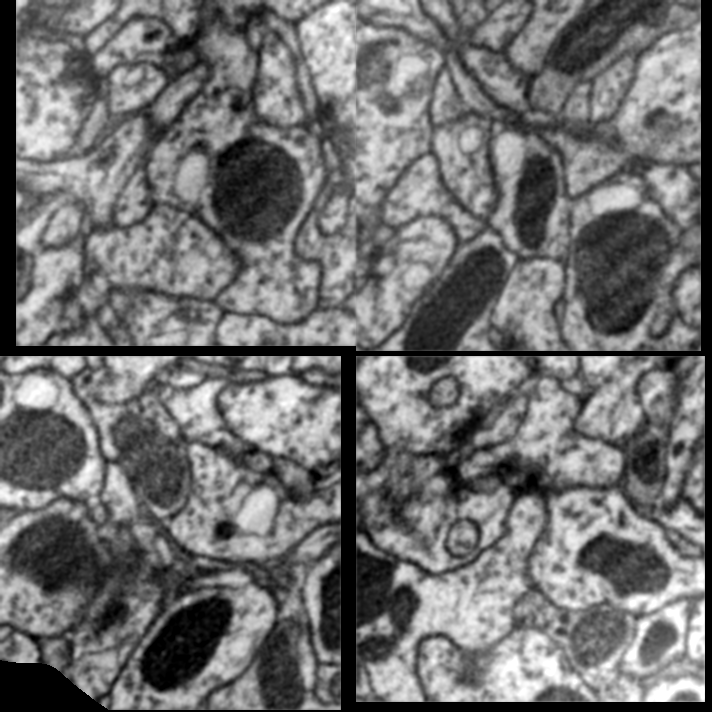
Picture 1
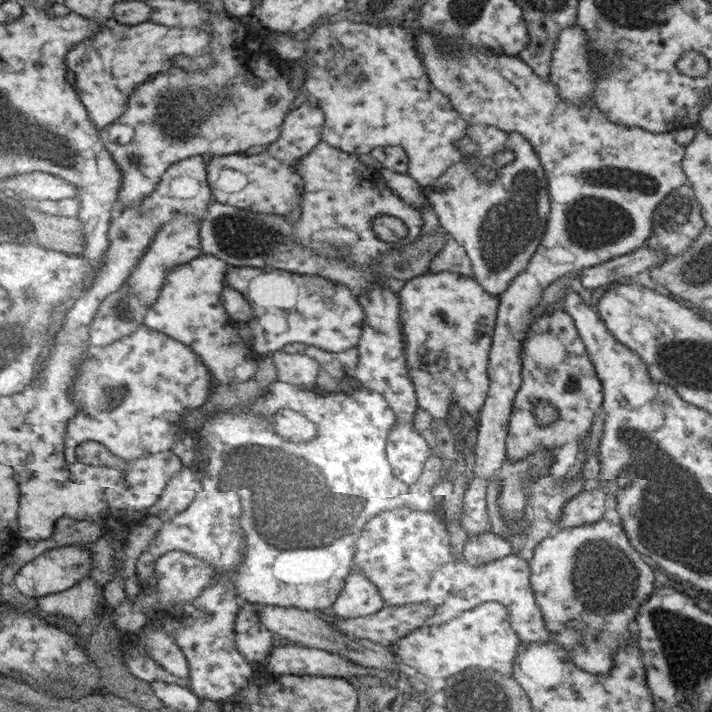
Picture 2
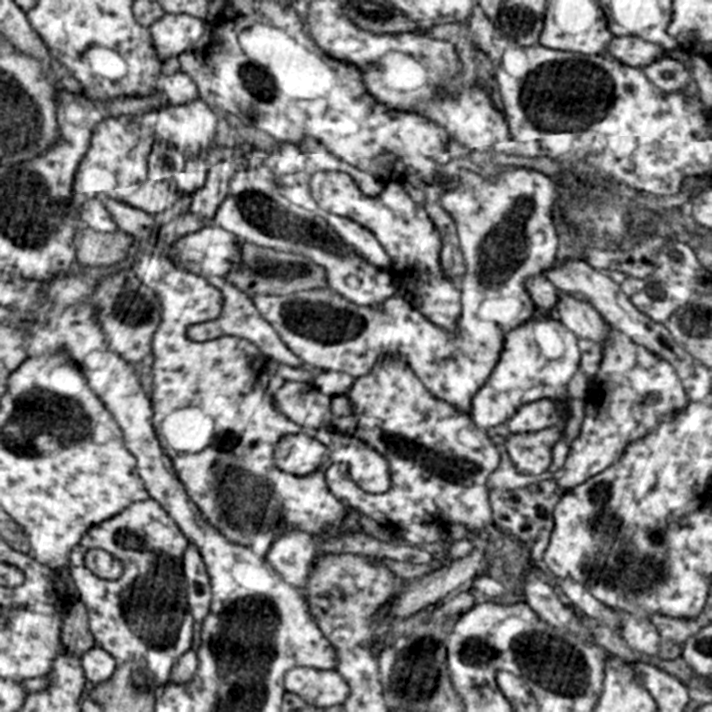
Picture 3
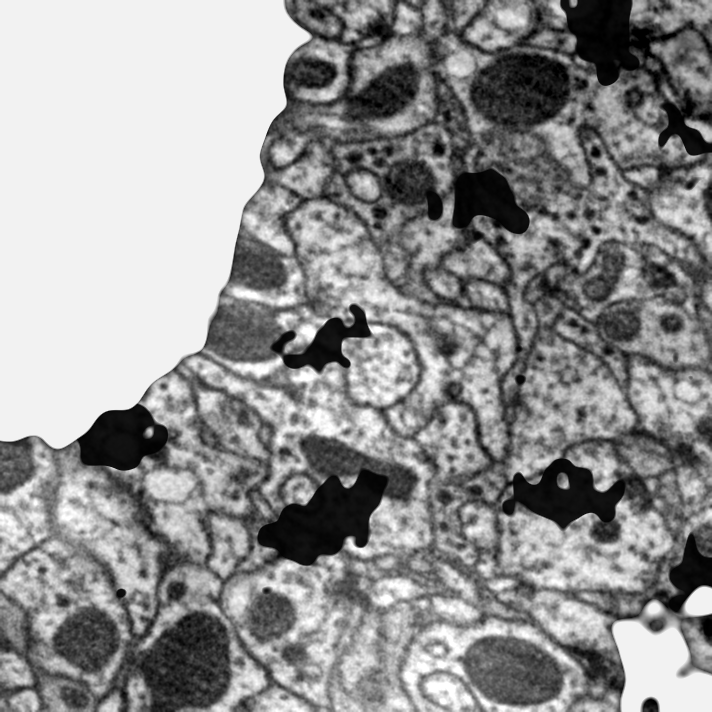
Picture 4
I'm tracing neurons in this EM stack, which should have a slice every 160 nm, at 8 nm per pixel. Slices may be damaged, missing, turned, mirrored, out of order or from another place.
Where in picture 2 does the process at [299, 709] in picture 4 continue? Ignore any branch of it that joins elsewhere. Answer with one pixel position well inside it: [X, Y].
[288, 659]

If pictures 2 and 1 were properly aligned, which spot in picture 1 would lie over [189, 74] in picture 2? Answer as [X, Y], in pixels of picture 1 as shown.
[651, 275]

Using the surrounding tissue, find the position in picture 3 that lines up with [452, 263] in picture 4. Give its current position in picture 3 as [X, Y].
[519, 256]

